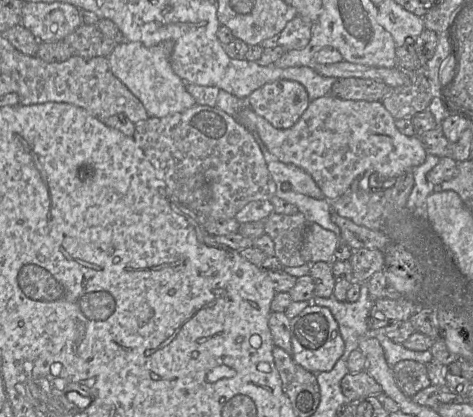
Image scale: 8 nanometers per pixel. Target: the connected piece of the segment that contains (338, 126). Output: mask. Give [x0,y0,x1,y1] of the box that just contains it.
[235,95,428,201]

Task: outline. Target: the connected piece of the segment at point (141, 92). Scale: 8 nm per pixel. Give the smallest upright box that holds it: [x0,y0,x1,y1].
[107,41,196,118]

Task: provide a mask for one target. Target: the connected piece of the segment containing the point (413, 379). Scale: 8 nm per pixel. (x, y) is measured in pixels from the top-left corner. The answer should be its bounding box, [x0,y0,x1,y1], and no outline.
[392,360,431,397]

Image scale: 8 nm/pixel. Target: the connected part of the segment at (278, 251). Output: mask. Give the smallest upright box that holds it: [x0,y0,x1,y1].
[264,212,308,267]

